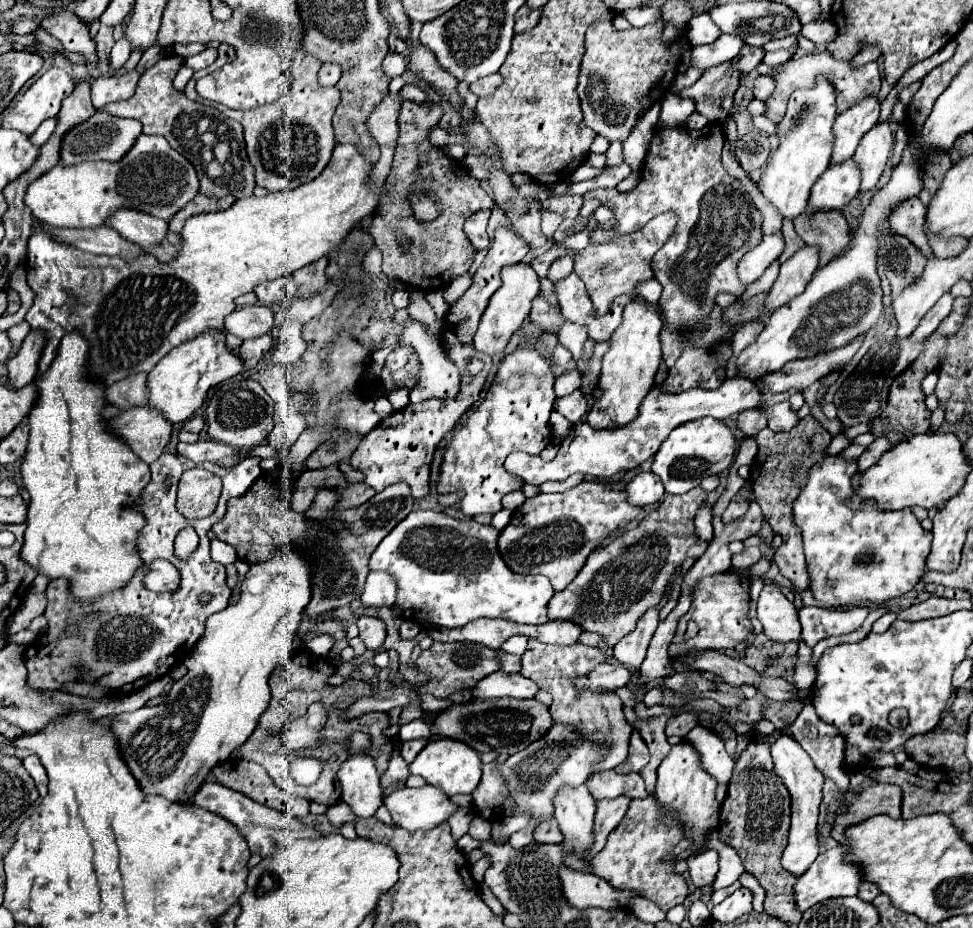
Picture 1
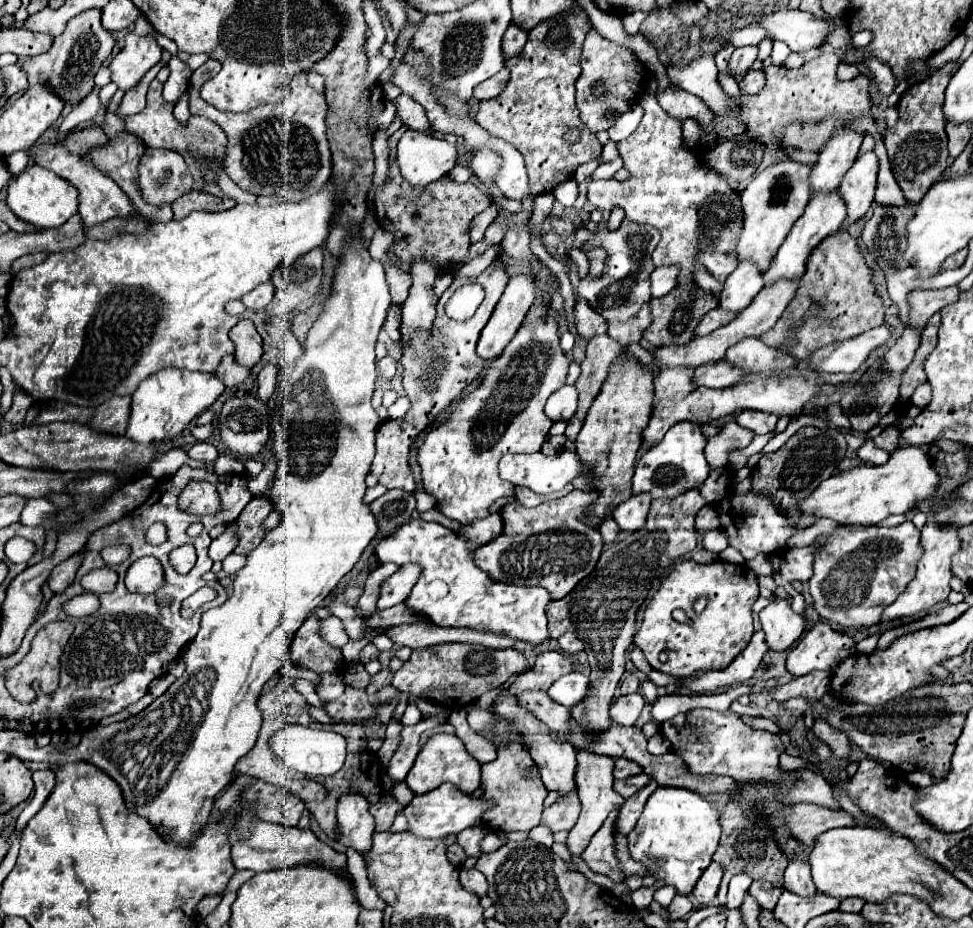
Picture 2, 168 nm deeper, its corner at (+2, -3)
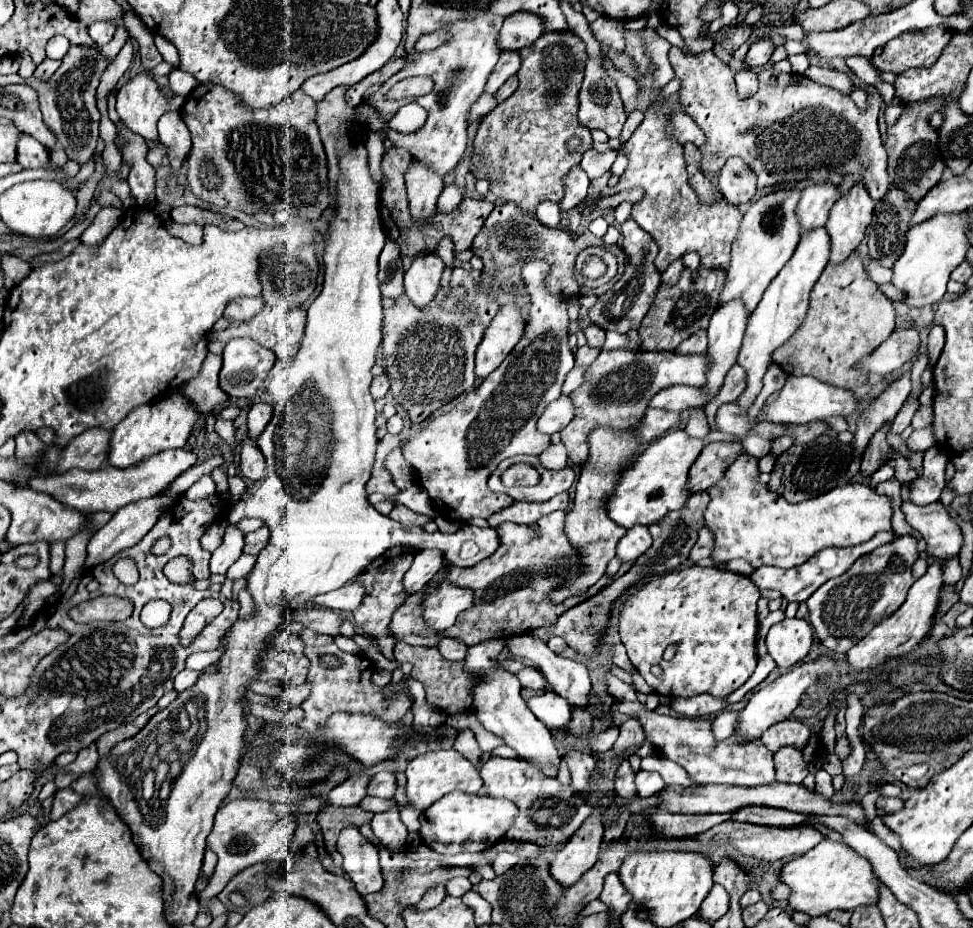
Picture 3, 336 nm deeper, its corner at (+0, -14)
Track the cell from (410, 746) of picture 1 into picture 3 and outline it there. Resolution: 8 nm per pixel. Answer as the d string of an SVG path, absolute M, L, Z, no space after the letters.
M375 774L367 786L367 794L377 798L393 798L395 788L395 774Z

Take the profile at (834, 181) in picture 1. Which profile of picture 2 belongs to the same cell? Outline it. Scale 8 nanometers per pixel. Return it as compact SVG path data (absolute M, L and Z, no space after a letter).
M829 191L827 195L813 195L809 205L805 207L805 213L799 217L799 223L795 223L795 227L791 227L791 235L787 235L787 239L783 241L783 247L779 249L779 255L775 255L771 267L763 273L763 281L765 285L777 281L779 277L801 277L805 273L805 263L809 253L819 245L821 239L825 239L827 235L835 233L843 221L847 219L847 205L843 203L843 199L839 199L839 191Z

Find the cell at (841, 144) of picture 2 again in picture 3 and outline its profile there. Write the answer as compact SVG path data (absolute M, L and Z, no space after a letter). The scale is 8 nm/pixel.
M831 182L807 186L801 192L801 200L797 204L797 218L801 222L801 232L811 232L815 228L825 226L831 206L839 200L839 190Z

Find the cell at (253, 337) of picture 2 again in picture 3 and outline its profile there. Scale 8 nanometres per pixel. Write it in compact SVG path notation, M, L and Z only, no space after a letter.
M233 338L223 350L219 386L229 398L255 396L273 368L273 362L273 350L263 348L251 338Z

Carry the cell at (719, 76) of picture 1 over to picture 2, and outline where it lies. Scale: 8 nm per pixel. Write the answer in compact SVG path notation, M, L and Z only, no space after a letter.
M739 47L733 51L729 59L729 75L739 77L743 75L757 59L757 49L755 47Z

